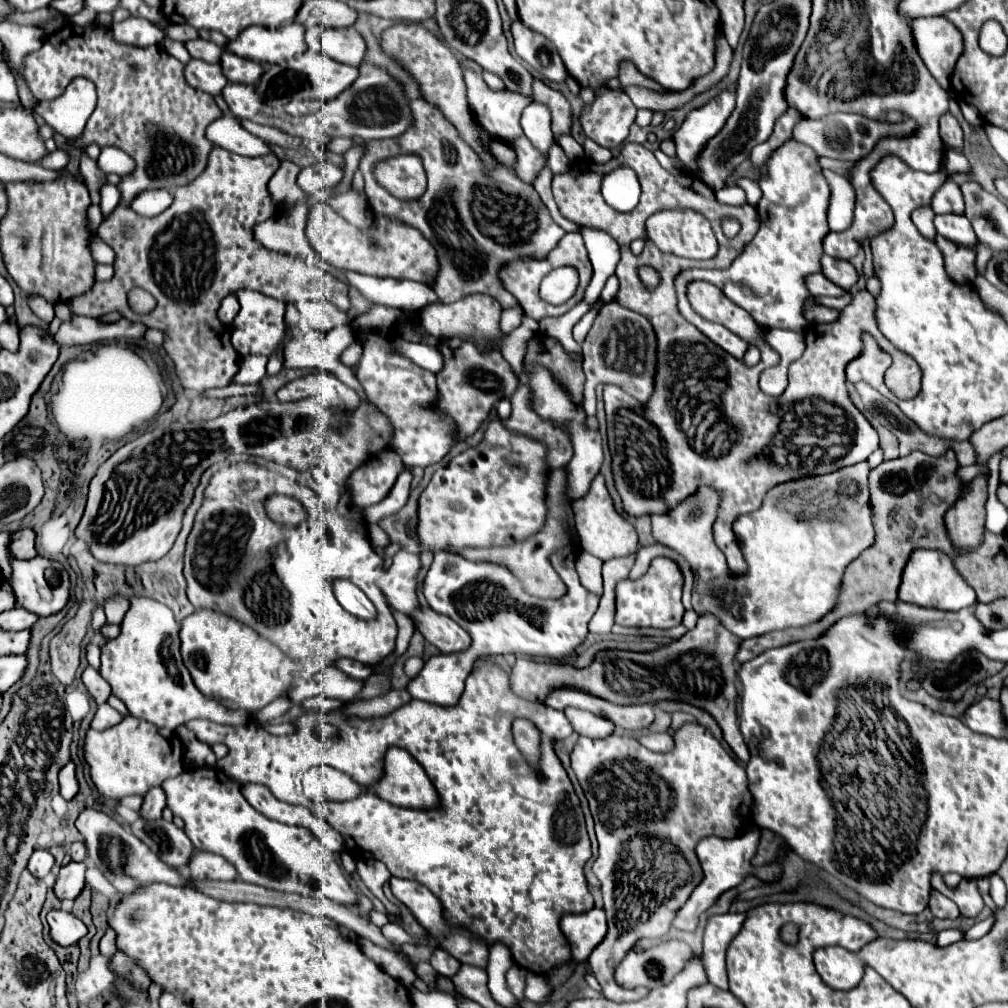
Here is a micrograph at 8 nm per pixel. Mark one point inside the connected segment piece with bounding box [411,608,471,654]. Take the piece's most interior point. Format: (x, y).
(448, 636)

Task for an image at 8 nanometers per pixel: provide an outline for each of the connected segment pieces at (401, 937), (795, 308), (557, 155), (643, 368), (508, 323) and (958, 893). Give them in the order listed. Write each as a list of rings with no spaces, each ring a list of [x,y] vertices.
[[[387,922],[383,928],[381,928],[381,932],[385,934],[385,938],[389,938],[393,944],[397,944],[397,946],[401,946],[401,944],[405,944],[405,942],[413,942],[412,937],[403,930],[403,926],[401,924],[397,924],[397,922]]]
[[[797,140],[785,142],[769,158],[767,170],[763,172],[759,186],[763,190],[763,198],[757,204],[761,228],[757,236],[745,246],[743,254],[737,256],[733,264],[725,270],[691,268],[691,270],[679,272],[679,276],[675,278],[677,308],[683,314],[683,318],[689,320],[689,324],[693,324],[711,342],[715,342],[717,346],[721,346],[725,352],[729,352],[739,360],[743,358],[749,344],[739,336],[735,336],[725,326],[717,326],[715,322],[709,322],[701,318],[697,312],[693,312],[685,296],[685,286],[693,280],[711,282],[719,290],[723,290],[723,294],[729,300],[745,308],[755,320],[761,320],[761,326],[765,330],[783,328],[783,330],[805,332],[809,324],[803,316],[803,302],[811,294],[807,292],[803,278],[807,274],[821,270],[821,264],[819,264],[819,258],[823,254],[821,242],[829,232],[829,226],[825,220],[829,186],[821,174],[821,168],[817,164],[817,154],[813,148]]]
[[[557,144],[551,146],[549,168],[551,168],[555,174],[561,174],[561,172],[567,172],[567,170],[569,170],[569,160],[567,160],[567,156],[563,154],[563,150],[561,150]]]
[[[609,302],[597,314],[585,342],[583,342],[583,370],[587,362],[587,382],[583,394],[585,412],[595,406],[595,388],[599,384],[615,384],[627,394],[645,402],[653,392],[655,376],[655,332],[649,320],[637,312],[621,308],[617,302]]]
[[[513,306],[513,308],[503,310],[503,314],[501,314],[503,332],[513,332],[517,326],[521,326],[521,320],[523,320],[523,308],[521,306]]]
[[[933,874],[931,886],[937,888],[939,892],[943,892],[947,898],[951,898],[959,906],[959,912],[963,916],[977,916],[983,910],[983,906],[985,906],[983,900],[981,900],[981,894],[977,890],[975,880],[961,880],[961,884],[955,890],[949,890],[943,884],[941,876],[939,874]]]

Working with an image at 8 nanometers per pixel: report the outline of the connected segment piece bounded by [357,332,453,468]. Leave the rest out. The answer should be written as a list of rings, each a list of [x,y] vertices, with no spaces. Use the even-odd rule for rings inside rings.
[[[379,332],[359,334],[359,340],[363,344],[363,356],[359,360],[357,380],[361,382],[367,398],[371,398],[381,412],[385,412],[393,426],[393,448],[405,460],[405,466],[429,466],[439,462],[451,448],[453,442],[453,424],[447,422],[445,416],[435,416],[433,412],[427,412],[433,398],[437,396],[435,386],[435,374],[429,370],[419,368],[411,360],[397,354],[389,342]]]

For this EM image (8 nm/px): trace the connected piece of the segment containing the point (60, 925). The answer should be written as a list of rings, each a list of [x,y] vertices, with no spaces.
[[[51,910],[47,914],[47,922],[51,928],[51,938],[61,946],[77,944],[87,934],[87,926],[75,914],[65,910]]]

